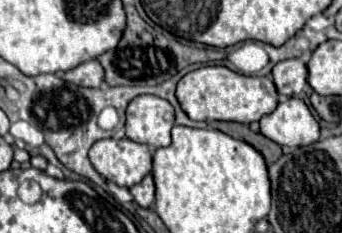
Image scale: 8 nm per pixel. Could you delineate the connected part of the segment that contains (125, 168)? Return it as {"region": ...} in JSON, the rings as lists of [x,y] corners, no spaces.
{"region":[[[129,138],[95,142],[89,150],[89,160],[105,180],[125,188],[139,184],[151,172],[149,148]]]}

